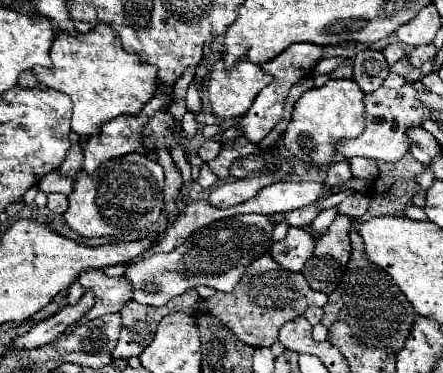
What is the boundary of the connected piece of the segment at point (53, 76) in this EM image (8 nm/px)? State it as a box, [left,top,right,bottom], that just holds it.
[33,22,157,136]

